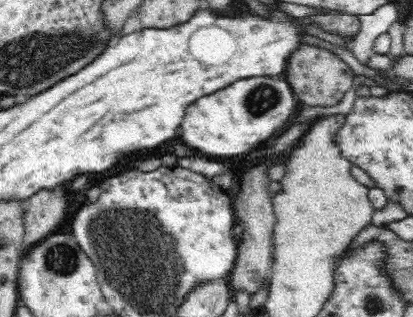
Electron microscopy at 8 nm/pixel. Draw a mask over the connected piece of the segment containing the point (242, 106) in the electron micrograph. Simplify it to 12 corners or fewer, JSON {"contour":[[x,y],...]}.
{"contour":[[239,79],[192,103],[188,147],[244,155],[299,105],[286,79]]}

